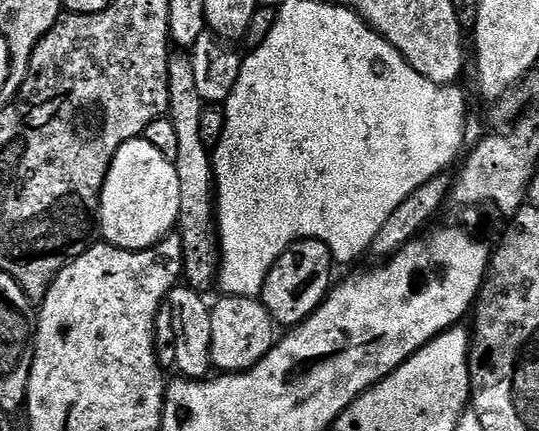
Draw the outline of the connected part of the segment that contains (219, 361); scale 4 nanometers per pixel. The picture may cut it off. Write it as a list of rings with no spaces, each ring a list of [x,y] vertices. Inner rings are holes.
[[[221,296],[217,305],[211,306],[210,355],[212,364],[221,374],[244,373],[253,369],[278,340],[278,326],[263,301],[254,297]]]

